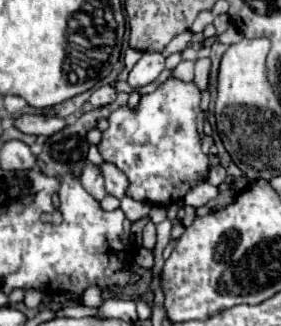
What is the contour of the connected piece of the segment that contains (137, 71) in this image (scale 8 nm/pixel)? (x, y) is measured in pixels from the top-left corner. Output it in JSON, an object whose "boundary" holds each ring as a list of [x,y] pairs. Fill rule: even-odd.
{"boundary":[[[143,53],[143,57],[129,71],[127,81],[131,87],[141,87],[153,83],[163,69],[165,69],[165,57],[161,53]]]}

